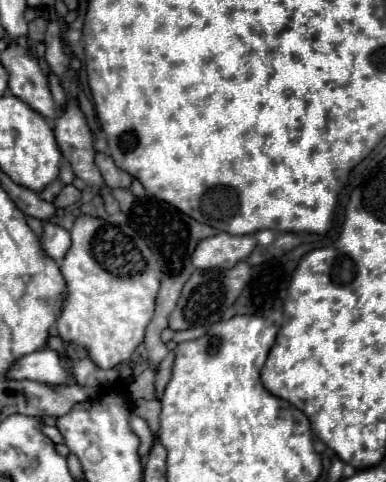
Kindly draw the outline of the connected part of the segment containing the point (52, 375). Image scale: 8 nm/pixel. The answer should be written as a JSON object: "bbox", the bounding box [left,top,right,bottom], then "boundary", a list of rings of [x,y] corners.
{"bbox":[6,350,66,384],"boundary":[[[38,350],[32,354],[20,356],[10,370],[6,372],[8,380],[36,380],[36,382],[48,382],[48,384],[64,384],[66,372],[58,360],[58,354],[54,350]]]}

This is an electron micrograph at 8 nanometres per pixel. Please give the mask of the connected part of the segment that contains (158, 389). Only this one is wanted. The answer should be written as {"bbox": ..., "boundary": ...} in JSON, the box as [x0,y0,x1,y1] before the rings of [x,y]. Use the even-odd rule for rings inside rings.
{"bbox":[154,352,174,398],"boundary":[[[168,352],[168,356],[158,364],[158,372],[156,372],[156,380],[154,380],[154,392],[156,392],[156,398],[162,398],[162,392],[164,392],[166,384],[170,382],[170,376],[172,376],[172,364],[174,364],[174,352]]]}

